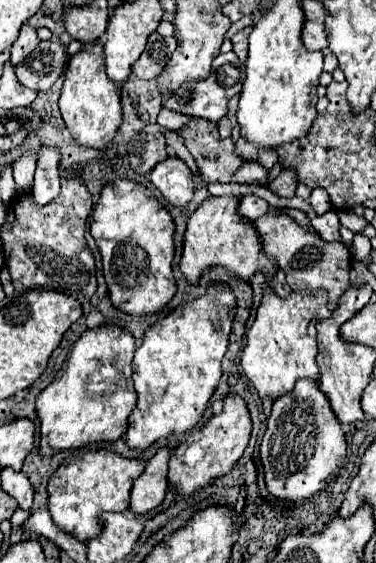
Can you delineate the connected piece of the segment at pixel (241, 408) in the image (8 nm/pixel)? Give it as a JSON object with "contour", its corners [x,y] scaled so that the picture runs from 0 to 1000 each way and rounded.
{"contour":[[[606,700],[596,707],[590,732],[564,735],[543,757],[511,764],[505,774],[473,796],[463,796],[452,810],[447,856],[468,863],[468,877],[505,881],[516,870],[548,863],[559,853],[612,838],[633,821],[633,813],[649,806],[665,782],[665,767],[670,767],[670,746],[654,710],[633,700]]]}

